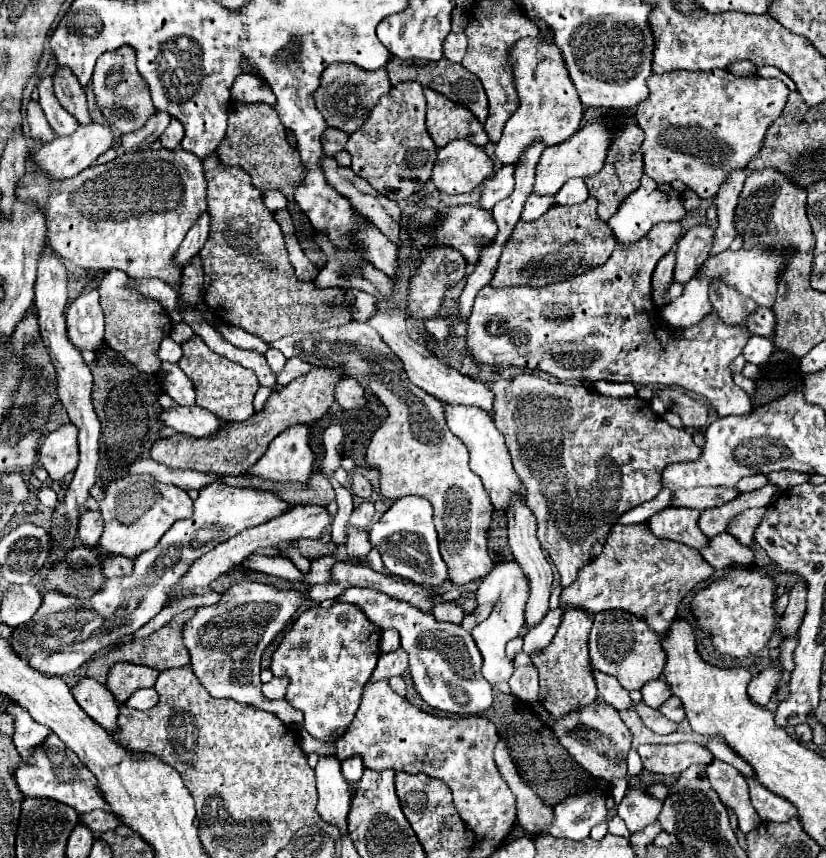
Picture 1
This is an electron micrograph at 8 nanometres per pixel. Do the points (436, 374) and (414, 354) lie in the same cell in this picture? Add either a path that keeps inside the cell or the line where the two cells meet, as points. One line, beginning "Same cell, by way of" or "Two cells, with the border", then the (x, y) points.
Same cell, by way of (424, 366)

